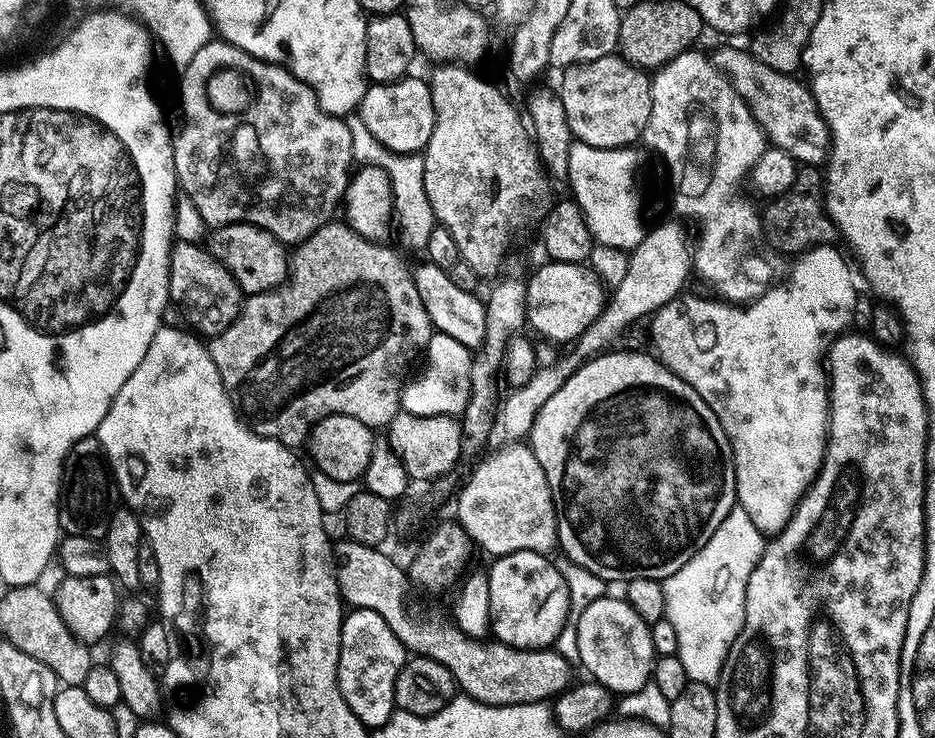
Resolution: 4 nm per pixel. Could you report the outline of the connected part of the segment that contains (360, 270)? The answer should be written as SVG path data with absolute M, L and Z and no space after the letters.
M329 222L322 225L317 232L310 234L299 244L295 245L290 256L288 279L278 288L272 288L268 292L258 292L249 295L240 305L240 312L232 324L226 326L221 333L211 337L207 345L208 352L214 358L214 366L218 366L218 374L224 383L224 389L228 392L236 411L246 421L248 427L254 429L260 436L269 436L271 440L277 440L285 444L287 448L296 450L307 441L312 427L322 418L327 416L349 416L358 418L373 430L383 429L397 414L402 411L400 395L409 375L408 363L421 355L430 343L434 335L434 329L430 322L430 314L426 314L426 306L422 306L422 298L418 298L418 286L413 269L408 269L408 264L392 248L387 248L384 242L376 238L369 238L358 233L347 222Z

